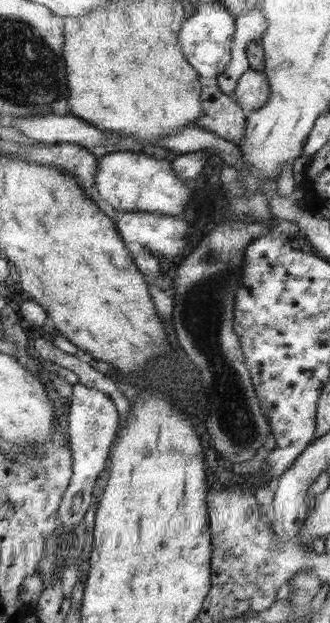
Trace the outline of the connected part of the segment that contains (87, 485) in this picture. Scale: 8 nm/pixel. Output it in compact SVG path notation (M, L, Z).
M78 383L73 385L72 389L67 416L67 436L71 442L72 452L72 477L57 512L57 517L60 518L65 530L73 530L76 524L84 520L87 508L92 503L92 490L100 472L105 470L105 464L109 464L110 450L120 429L117 407L107 393Z

